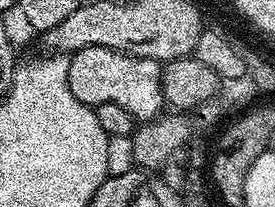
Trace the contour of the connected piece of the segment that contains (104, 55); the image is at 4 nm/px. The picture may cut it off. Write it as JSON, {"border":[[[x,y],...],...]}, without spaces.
{"border":[[[83,47],[69,57],[67,83],[71,95],[84,105],[98,106],[103,99],[129,112],[138,122],[152,121],[160,117],[166,108],[161,86],[161,65],[146,57],[132,57],[116,53],[107,47]]]}

